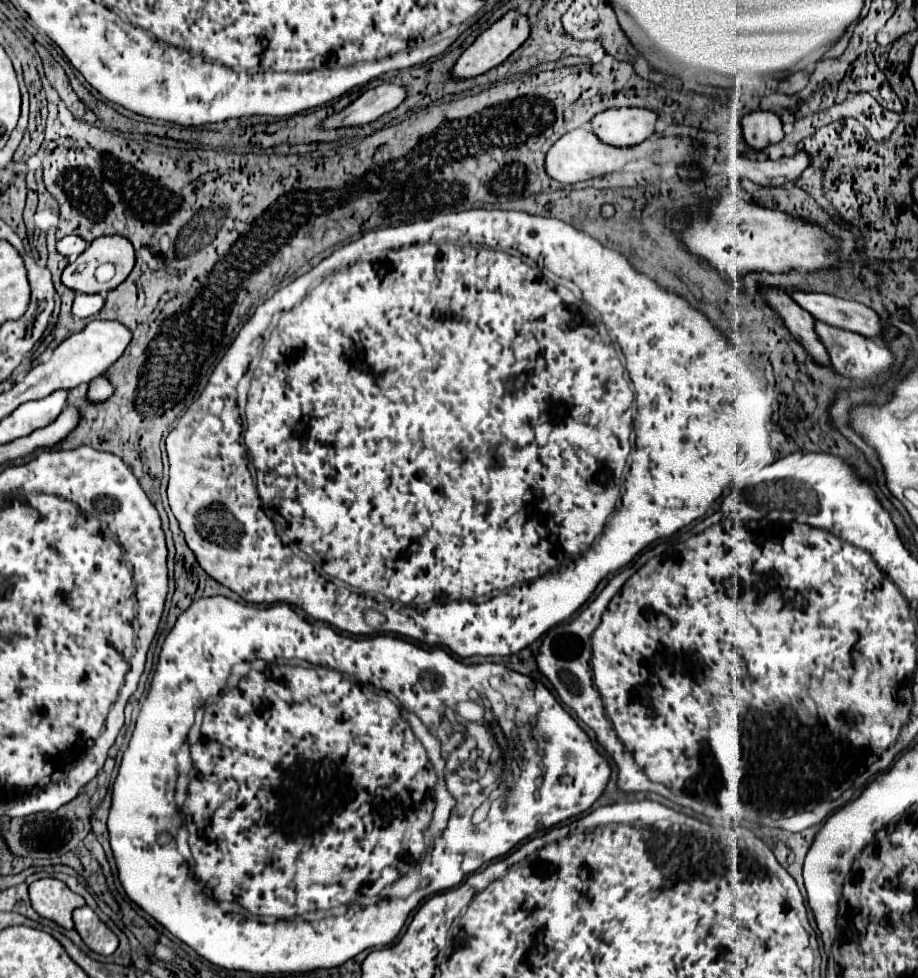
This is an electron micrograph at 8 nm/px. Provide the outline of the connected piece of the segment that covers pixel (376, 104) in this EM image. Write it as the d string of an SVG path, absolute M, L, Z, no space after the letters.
M380 84L368 92L364 92L358 100L354 100L348 108L328 116L322 120L322 130L338 130L338 128L350 128L350 126L364 126L386 112L394 110L406 96L406 90L402 86L394 84Z

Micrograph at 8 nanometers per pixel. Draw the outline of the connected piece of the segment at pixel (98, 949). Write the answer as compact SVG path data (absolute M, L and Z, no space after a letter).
M82 906L74 912L74 928L82 936L84 944L96 954L112 954L118 948L116 934L94 914L90 906Z

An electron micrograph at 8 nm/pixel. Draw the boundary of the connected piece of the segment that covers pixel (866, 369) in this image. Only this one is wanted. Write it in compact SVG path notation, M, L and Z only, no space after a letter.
M814 324L820 342L826 346L832 366L852 378L876 378L882 368L888 368L894 360L894 354L878 346L872 338L832 328L830 324Z

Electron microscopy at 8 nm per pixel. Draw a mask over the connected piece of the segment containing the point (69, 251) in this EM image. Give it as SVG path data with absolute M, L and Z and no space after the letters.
M66 236L66 238L58 240L56 250L58 250L62 256L74 260L74 258L78 258L78 256L86 250L86 246L88 246L88 244L86 244L80 236Z

